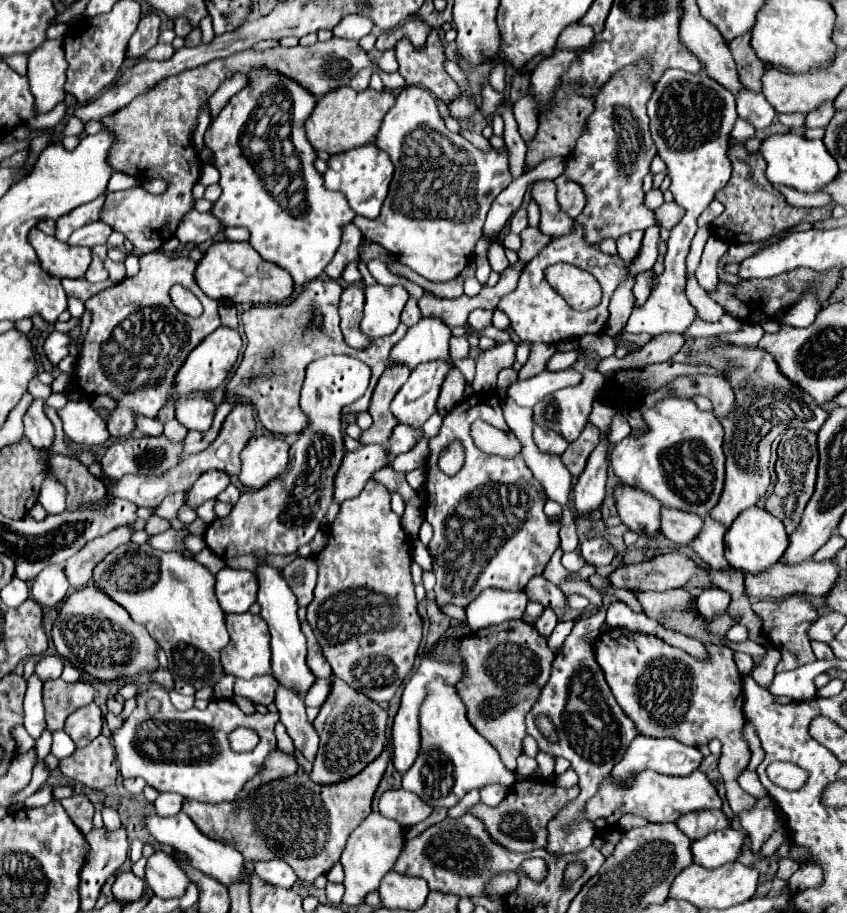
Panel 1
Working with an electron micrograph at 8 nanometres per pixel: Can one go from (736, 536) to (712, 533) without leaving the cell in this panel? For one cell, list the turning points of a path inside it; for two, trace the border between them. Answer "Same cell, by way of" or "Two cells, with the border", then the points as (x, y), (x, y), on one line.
Two cells, with the border (728, 529), (726, 536), (724, 537), (724, 541), (726, 544), (726, 559), (732, 567)

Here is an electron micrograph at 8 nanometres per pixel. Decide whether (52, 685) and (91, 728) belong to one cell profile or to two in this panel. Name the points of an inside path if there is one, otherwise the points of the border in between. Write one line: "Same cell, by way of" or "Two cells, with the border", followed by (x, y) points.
Two cells, with the border (64, 729), (66, 719), (73, 712), (75, 712), (75, 710), (87, 706), (88, 704), (91, 704), (95, 701)

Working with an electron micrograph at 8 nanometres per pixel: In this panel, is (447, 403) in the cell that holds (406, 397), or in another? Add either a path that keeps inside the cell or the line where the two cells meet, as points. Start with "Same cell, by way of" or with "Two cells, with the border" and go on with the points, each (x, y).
Two cells, with the border (436, 413), (436, 403), (440, 397), (442, 385), (444, 384), (444, 381), (446, 380), (446, 377), (449, 375), (450, 371), (454, 369), (454, 367)

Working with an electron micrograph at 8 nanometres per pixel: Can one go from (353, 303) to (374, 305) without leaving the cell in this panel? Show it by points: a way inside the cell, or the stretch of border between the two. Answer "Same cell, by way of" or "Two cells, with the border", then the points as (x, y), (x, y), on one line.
Two cells, with the border (364, 290), (364, 318), (361, 320), (360, 327), (366, 335), (369, 335), (372, 338), (372, 341)

